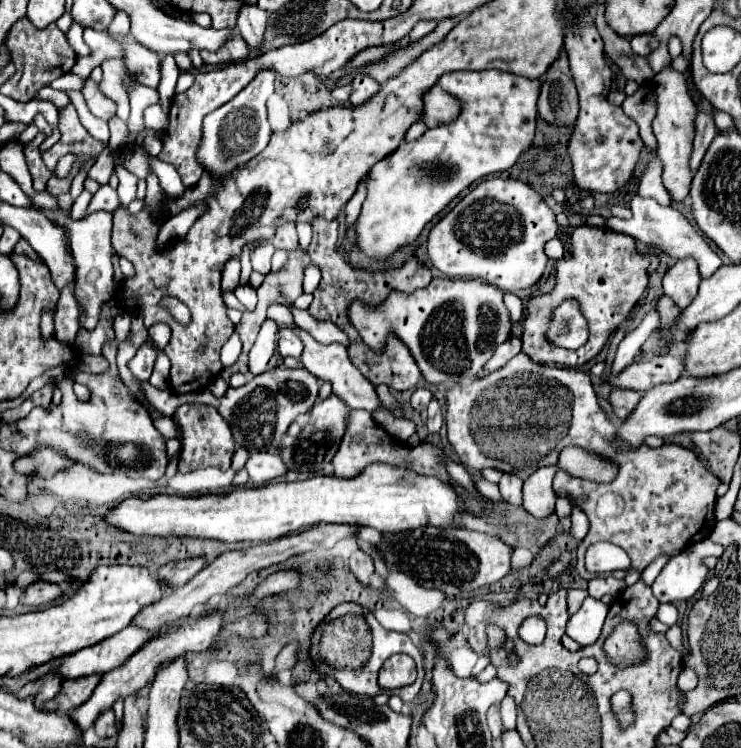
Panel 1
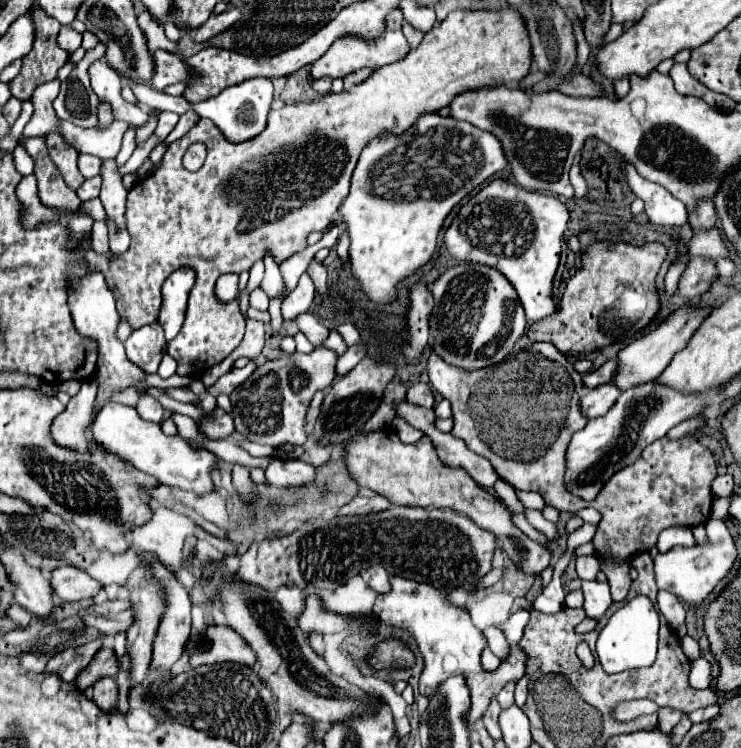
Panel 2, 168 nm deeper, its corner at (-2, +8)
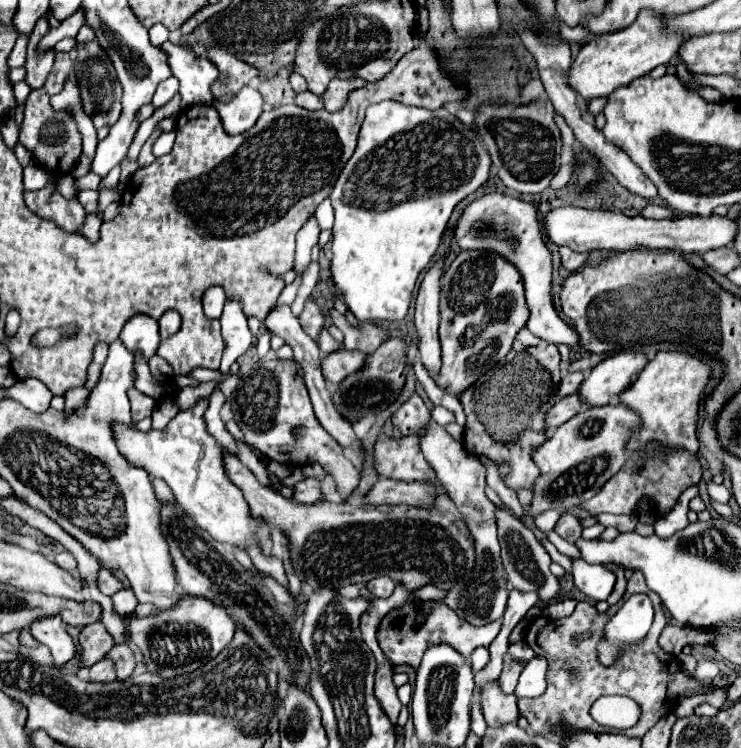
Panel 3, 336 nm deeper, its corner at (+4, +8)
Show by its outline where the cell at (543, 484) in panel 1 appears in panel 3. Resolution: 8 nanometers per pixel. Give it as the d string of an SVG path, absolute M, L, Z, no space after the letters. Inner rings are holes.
M566 515L566 517L560 517L558 521L556 521L556 525L554 525L554 531L562 537L562 539L566 539L568 543L576 543L578 539L580 539L580 531L582 531L582 527L580 527L580 523L578 523L578 519L574 517L574 515Z

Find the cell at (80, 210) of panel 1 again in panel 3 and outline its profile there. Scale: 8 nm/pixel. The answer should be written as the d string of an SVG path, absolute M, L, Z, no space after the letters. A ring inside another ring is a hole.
M80 191L78 193L78 201L84 205L86 213L98 213L98 191Z

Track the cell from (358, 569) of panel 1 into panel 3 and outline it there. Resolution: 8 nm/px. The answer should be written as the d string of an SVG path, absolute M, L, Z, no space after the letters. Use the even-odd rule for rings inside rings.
M380 575L372 581L368 581L366 589L372 593L372 597L390 597L394 591L394 581L388 579L386 575Z

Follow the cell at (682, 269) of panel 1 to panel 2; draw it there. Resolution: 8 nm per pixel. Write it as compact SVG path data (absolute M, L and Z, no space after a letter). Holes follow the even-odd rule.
M704 201L704 203L698 203L696 211L688 215L688 221L690 225L694 227L694 231L702 229L702 227L714 227L716 221L718 221L718 215L716 215L716 207L712 201Z

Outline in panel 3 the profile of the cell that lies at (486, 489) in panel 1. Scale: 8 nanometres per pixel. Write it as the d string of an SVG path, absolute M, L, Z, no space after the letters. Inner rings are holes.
M572 559L574 585L592 601L606 601L616 583L614 573L602 565L590 565L584 559Z

